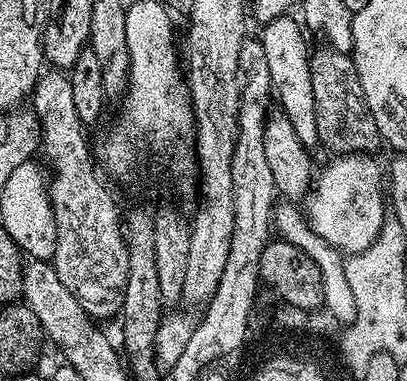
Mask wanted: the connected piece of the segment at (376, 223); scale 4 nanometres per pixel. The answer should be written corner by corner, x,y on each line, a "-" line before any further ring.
368,153
334,156
333,162
316,174
313,188
303,202
304,217
315,235
321,235
345,255
371,247
387,219
387,189
383,184
383,165
377,159

